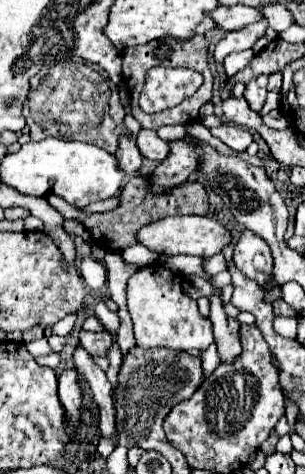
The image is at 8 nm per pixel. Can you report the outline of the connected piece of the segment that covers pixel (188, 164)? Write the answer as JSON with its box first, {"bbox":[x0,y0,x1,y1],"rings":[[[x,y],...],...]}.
{"bbox":[151,134,199,192],"rings":[[[187,134],[185,140],[169,142],[169,156],[155,168],[155,174],[151,176],[155,192],[183,184],[193,172],[199,172],[199,162],[195,162],[195,142],[197,140],[191,134]]]}

